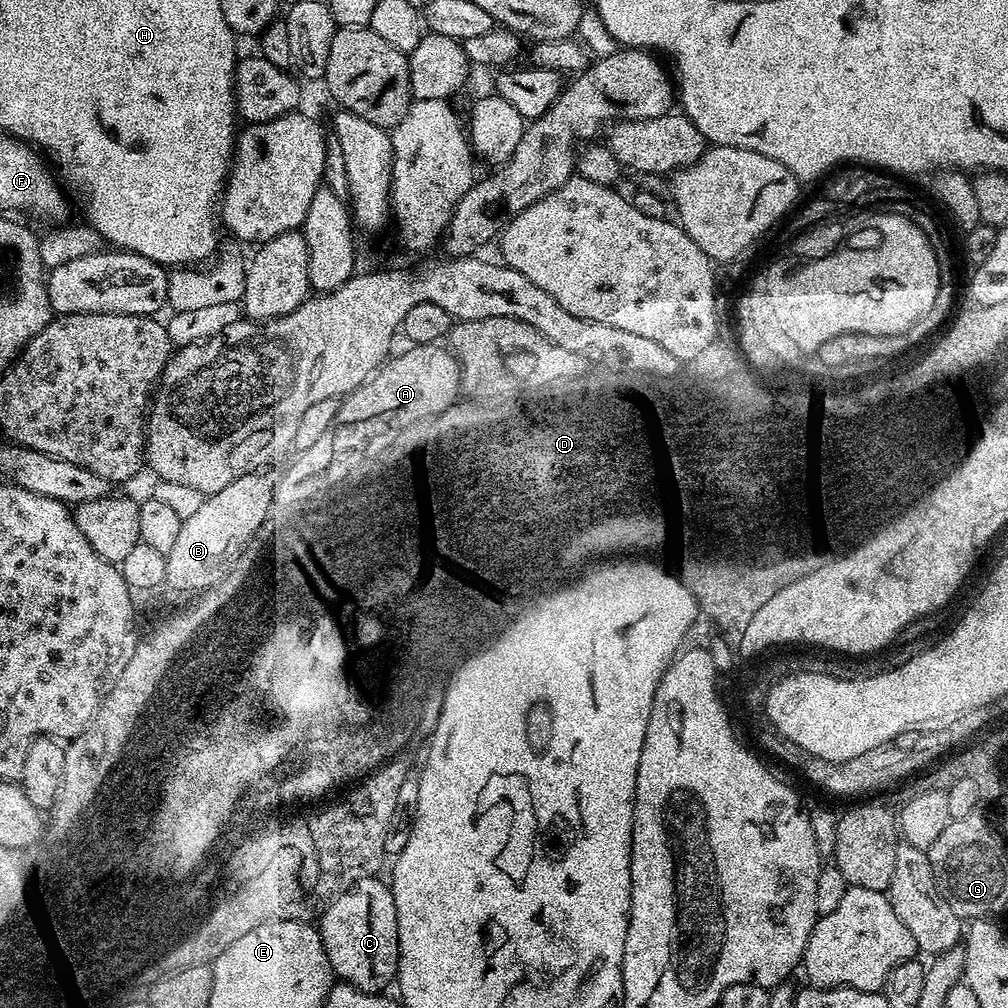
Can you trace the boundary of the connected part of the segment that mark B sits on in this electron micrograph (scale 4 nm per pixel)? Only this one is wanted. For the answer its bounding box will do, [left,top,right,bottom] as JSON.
[166,472,274,594]

